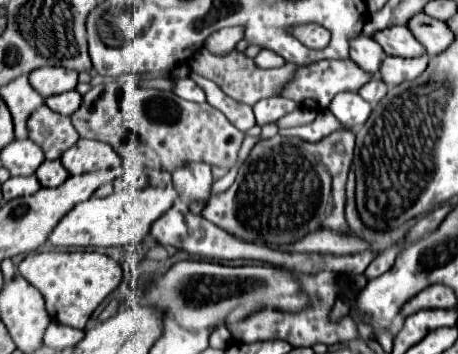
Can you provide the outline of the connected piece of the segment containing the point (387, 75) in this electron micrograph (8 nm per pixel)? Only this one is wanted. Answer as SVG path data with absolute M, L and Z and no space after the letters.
M385 57L379 69L379 77L387 85L399 85L403 81L415 81L425 67L429 57L415 57L415 59L403 59L403 57Z

